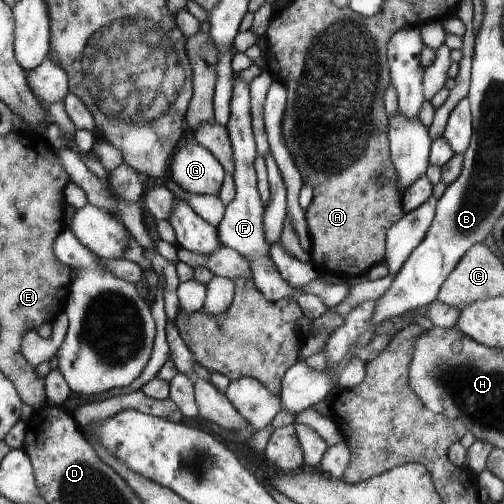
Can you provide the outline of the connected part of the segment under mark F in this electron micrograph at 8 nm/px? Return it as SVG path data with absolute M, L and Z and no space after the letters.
M234 73L234 94L232 94L230 120L225 128L230 134L232 149L235 157L236 170L233 174L235 178L235 186L238 190L235 200L225 208L225 216L220 225L217 227L220 237L226 247L236 250L240 256L246 258L248 266L252 272L255 286L262 294L266 294L268 300L281 300L284 298L295 298L300 294L316 294L322 298L322 302L326 304L328 309L337 306L343 302L351 292L350 284L343 282L341 284L328 284L322 273L310 280L310 284L306 284L304 288L298 288L290 281L283 277L280 273L279 266L275 264L271 256L271 242L267 238L267 230L265 229L265 212L266 203L259 194L258 174L255 170L256 156L258 155L258 146L255 142L254 126L251 125L251 88L246 84L238 73Z

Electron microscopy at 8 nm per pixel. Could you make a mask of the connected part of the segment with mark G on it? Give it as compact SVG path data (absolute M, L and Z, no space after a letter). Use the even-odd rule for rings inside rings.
M193 140L181 142L170 162L173 183L196 195L218 195L226 170L215 154Z

